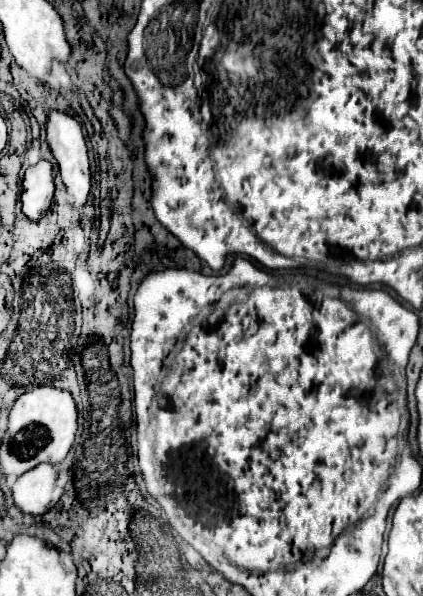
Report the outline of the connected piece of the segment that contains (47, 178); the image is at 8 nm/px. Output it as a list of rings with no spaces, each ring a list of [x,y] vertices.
[[[39,161],[25,171],[23,179],[23,195],[21,195],[21,211],[31,219],[39,221],[53,205],[55,183],[53,183],[53,163]]]

